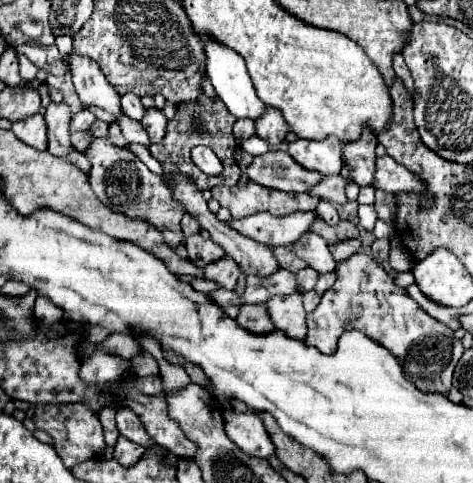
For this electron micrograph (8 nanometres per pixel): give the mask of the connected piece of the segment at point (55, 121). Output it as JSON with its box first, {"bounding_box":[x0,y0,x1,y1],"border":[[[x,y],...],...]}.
{"bounding_box":[44,103,90,173],"border":[[[50,103],[46,107],[44,119],[48,127],[48,151],[56,157],[66,157],[70,159],[78,169],[84,173],[90,171],[90,161],[84,153],[78,153],[70,145],[70,107],[66,103]]]}

